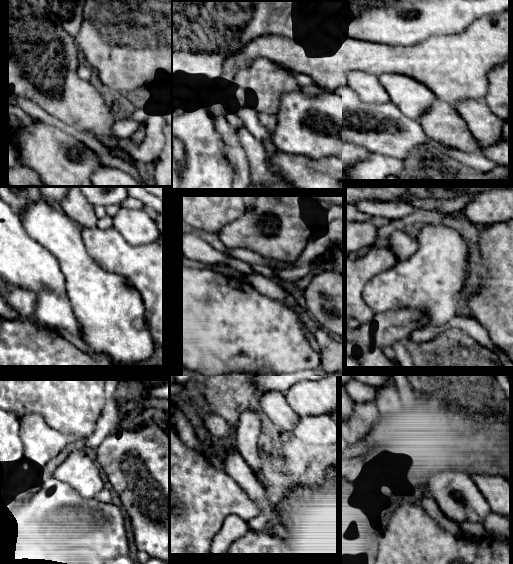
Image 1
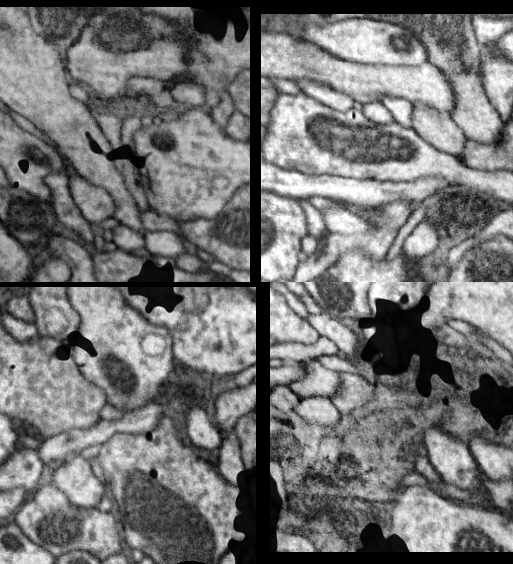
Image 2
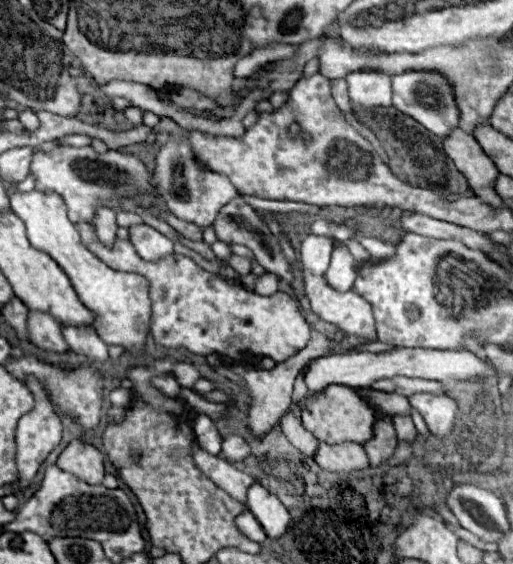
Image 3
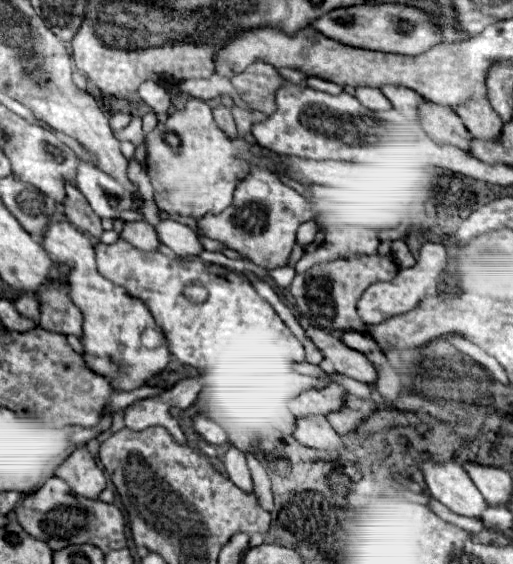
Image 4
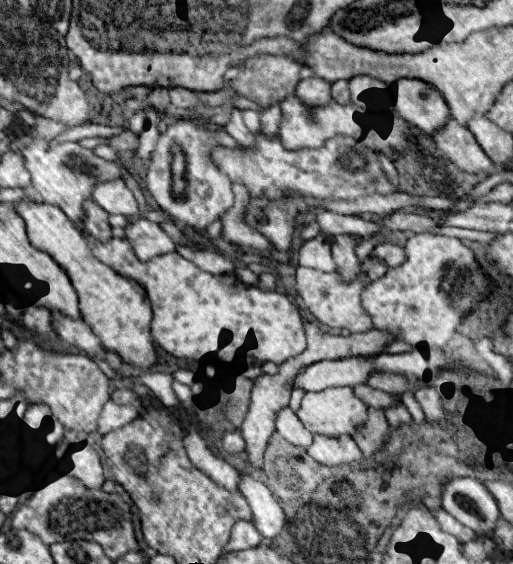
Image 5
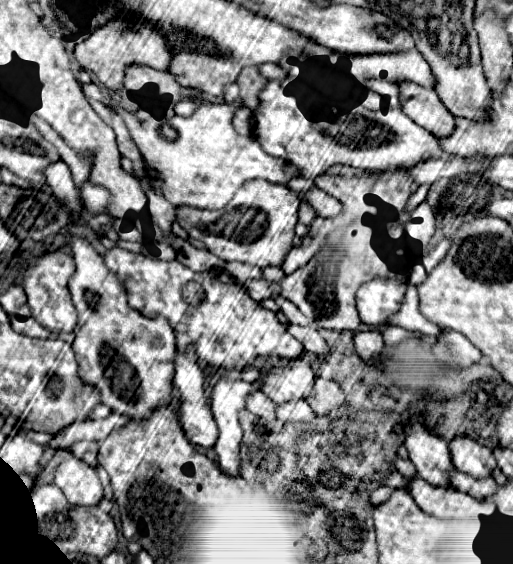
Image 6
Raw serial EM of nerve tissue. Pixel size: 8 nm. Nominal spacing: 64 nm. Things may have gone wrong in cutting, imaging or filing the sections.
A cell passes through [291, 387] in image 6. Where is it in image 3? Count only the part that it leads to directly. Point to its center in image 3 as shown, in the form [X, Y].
[340, 415]

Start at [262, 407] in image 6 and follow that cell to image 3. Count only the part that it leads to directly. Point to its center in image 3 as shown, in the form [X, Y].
[296, 434]

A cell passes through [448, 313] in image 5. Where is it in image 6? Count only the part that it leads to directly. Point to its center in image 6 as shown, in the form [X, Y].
[376, 300]

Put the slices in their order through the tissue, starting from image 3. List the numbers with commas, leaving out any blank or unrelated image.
3, 5, 1, 4, 2, 6

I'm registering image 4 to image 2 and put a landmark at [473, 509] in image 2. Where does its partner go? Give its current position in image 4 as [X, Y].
[460, 521]

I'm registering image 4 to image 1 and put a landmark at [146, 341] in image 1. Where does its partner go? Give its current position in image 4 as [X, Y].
[156, 352]

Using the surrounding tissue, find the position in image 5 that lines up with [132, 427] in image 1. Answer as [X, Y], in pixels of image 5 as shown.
[135, 423]

